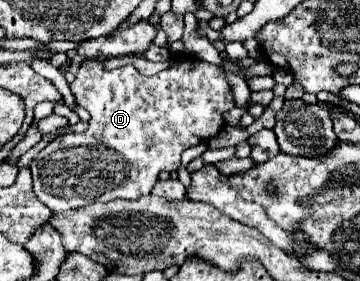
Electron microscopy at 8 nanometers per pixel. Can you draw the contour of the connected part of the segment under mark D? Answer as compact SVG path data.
M103 58L85 60L71 84L79 106L89 110L89 128L81 134L65 134L45 146L31 162L33 194L51 212L65 212L93 202L111 202L117 198L137 200L151 192L159 172L173 172L181 166L181 152L219 134L223 114L235 106L225 70L197 58L185 58L179 64L155 74L143 76L133 64L115 70L103 68Z

